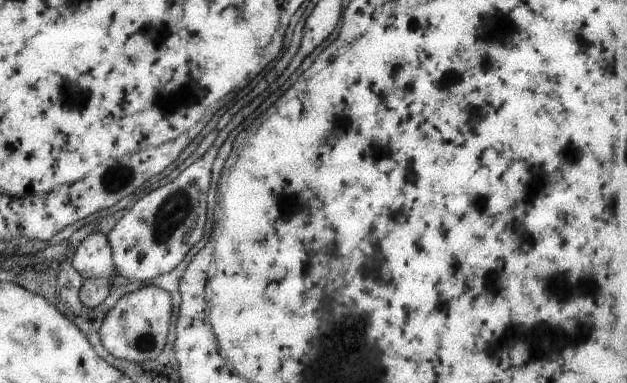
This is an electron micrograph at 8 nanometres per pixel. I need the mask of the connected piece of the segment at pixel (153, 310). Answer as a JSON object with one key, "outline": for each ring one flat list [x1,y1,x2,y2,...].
{"outline":[[143,286,137,291,122,295,107,311,98,334,103,349,114,358,139,363,157,357,165,345,167,327,171,319,171,299,169,293,157,286]]}

